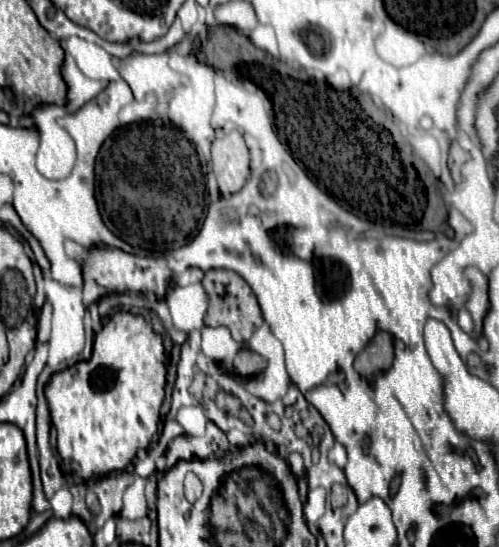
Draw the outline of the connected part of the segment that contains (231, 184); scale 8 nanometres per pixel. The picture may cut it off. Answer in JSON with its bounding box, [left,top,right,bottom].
[212,132,250,194]

